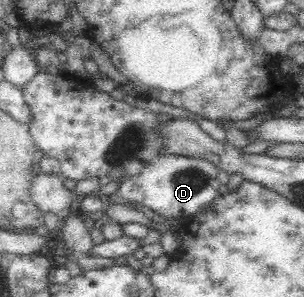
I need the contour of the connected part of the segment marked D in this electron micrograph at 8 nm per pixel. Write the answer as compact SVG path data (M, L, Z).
M161 150L159 155L143 161L139 171L125 177L121 187L106 198L107 202L139 202L155 215L163 218L188 218L195 215L204 203L211 201L219 193L220 185L217 178L220 171L217 164L208 157L194 157L193 155L178 155Z

